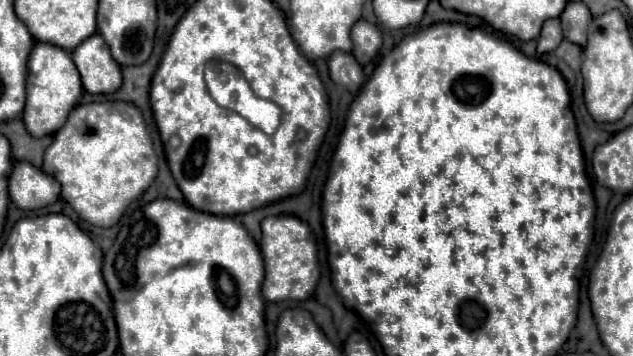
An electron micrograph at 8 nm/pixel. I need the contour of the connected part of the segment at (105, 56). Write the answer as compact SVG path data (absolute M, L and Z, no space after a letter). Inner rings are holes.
M93 34L73 50L73 62L89 94L113 94L123 84L121 68L99 34Z

